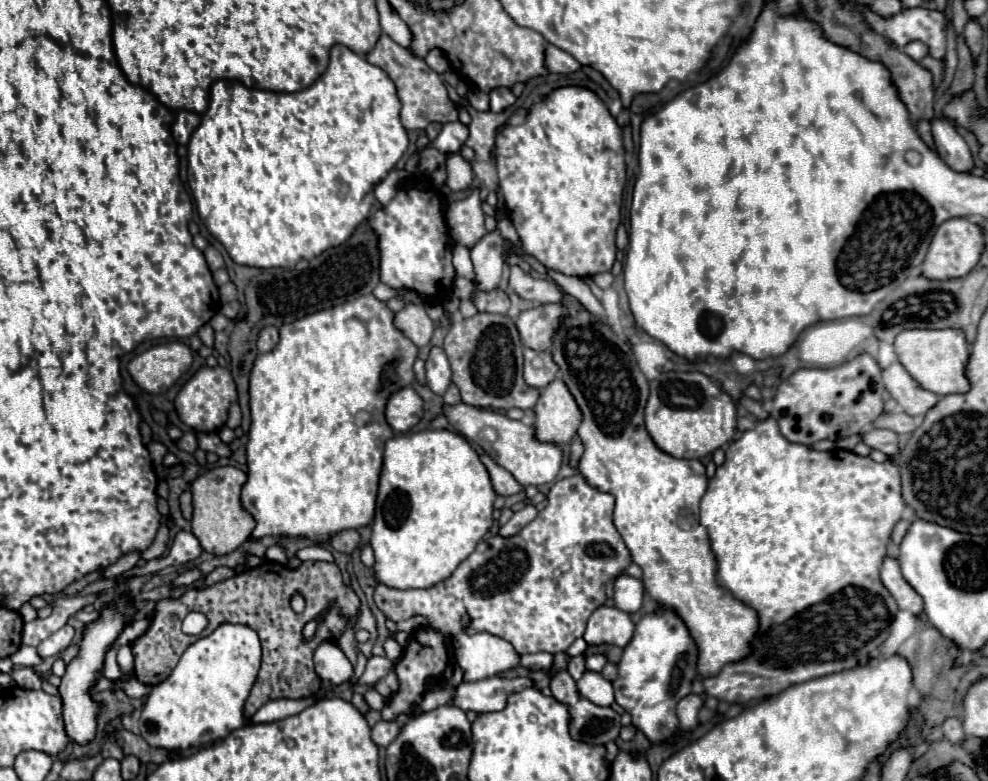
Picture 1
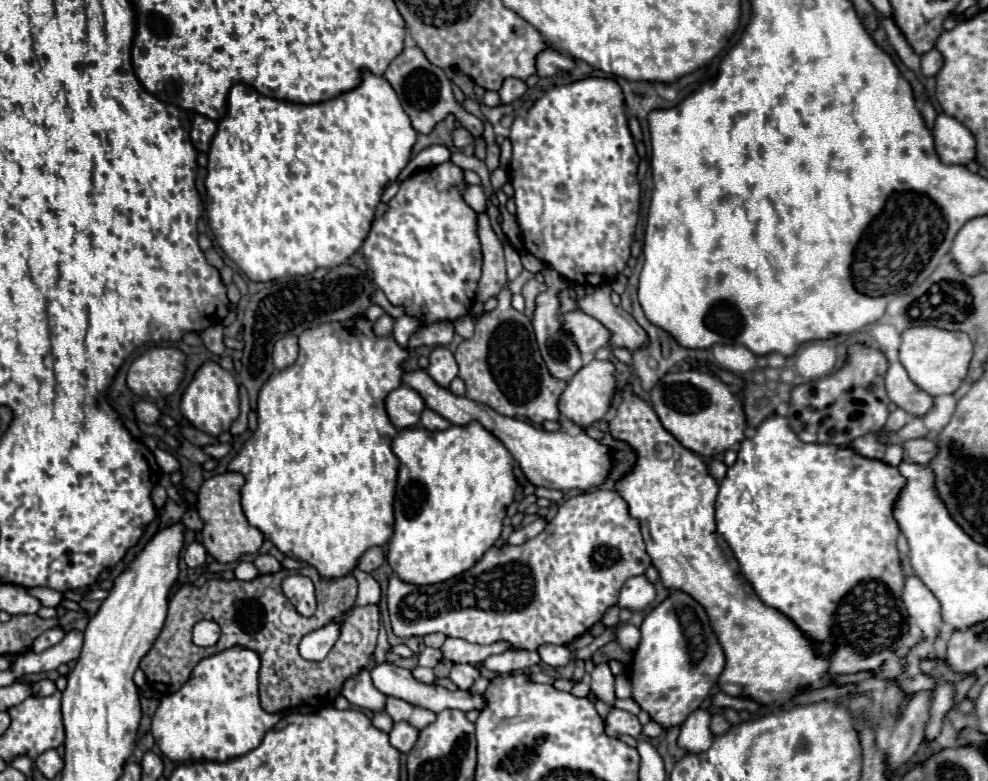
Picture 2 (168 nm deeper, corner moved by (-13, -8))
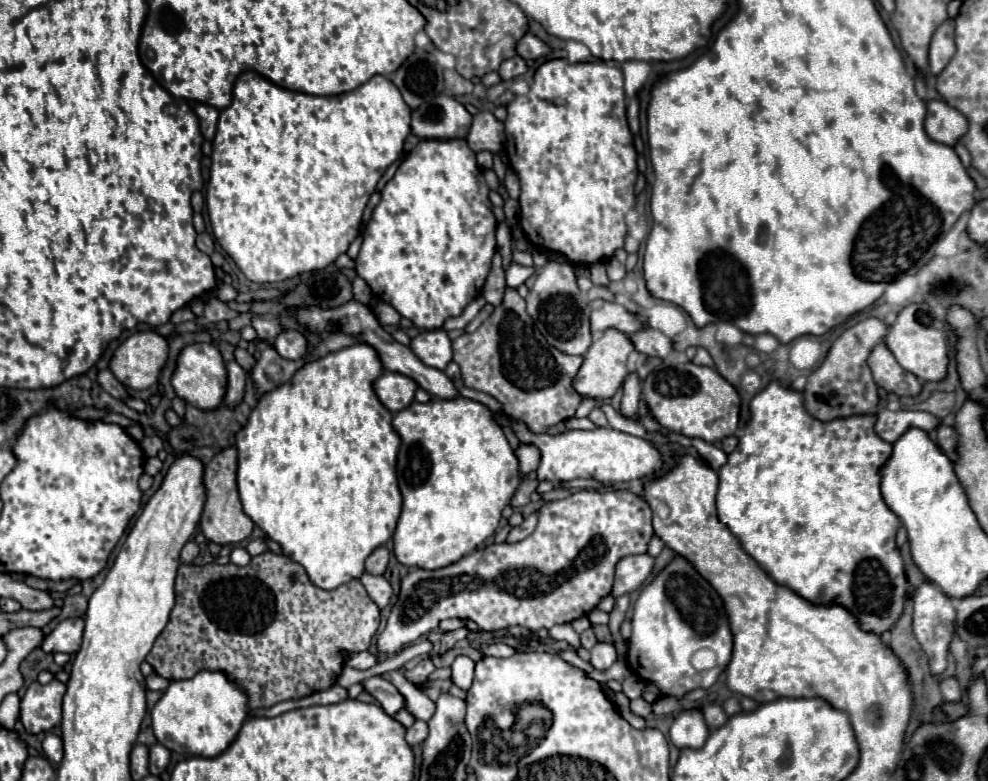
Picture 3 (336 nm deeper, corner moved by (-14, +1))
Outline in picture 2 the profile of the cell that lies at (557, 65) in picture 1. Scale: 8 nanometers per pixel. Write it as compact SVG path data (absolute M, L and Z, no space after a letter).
M550 48L542 50L536 56L536 74L538 76L554 76L556 72L568 72L574 68L574 60L566 54L554 52Z

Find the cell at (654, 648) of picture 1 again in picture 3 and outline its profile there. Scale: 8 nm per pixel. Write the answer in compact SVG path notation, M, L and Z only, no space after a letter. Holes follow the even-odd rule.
M673 557L673 561L643 587L631 623L633 635L627 643L627 659L635 659L633 665L641 667L643 679L653 683L661 695L683 699L697 687L711 687L731 659L733 637L723 603L715 589L683 557ZM699 649L717 653L717 665L713 669L697 671L691 665L691 657Z

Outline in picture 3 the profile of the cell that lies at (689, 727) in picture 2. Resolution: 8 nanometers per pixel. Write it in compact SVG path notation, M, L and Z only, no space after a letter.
M687 709L681 711L673 725L671 725L671 741L679 749L699 749L707 741L709 727L703 723L703 711L701 709Z

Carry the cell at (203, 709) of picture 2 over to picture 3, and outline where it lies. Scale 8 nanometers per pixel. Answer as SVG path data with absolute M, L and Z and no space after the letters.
M199 671L193 679L171 681L151 711L153 733L159 743L177 753L199 757L221 755L239 733L239 727L251 717L247 693L227 677L225 671Z

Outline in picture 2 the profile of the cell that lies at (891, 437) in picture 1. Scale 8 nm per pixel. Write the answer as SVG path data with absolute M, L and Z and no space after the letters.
M908 440L902 444L904 448L904 460L910 462L918 462L918 464L928 464L930 460L934 460L934 456L938 454L938 446L934 440Z

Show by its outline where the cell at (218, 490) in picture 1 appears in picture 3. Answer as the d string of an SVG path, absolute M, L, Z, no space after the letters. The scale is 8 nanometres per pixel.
M227 447L219 455L215 455L207 465L203 473L203 485L205 485L205 507L201 513L201 531L203 535L219 545L229 543L241 543L251 537L255 523L243 513L239 493L237 493L237 449Z

